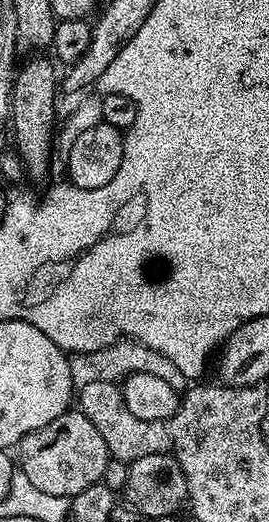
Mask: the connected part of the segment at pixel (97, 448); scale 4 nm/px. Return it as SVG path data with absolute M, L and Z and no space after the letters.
M69 409L58 416L50 425L34 429L18 444L18 467L30 477L34 489L50 493L54 497L69 497L90 489L90 485L101 482L108 471L110 452L102 433L94 429L92 422L79 409Z

